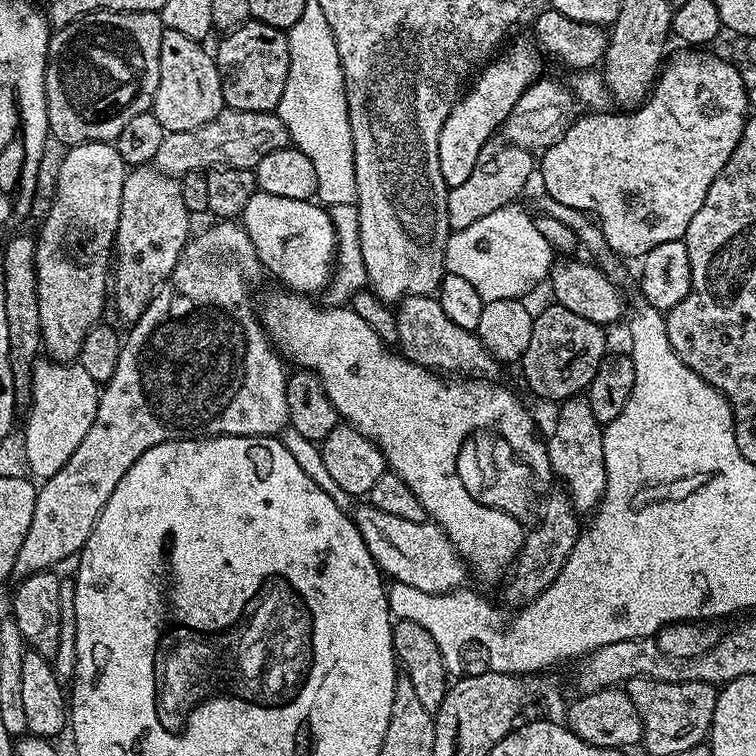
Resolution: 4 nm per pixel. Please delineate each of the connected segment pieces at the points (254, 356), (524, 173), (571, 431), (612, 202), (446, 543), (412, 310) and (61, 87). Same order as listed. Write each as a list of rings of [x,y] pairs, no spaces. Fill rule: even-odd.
[[[236,220],[212,222],[205,232],[189,239],[171,276],[160,285],[146,310],[127,329],[120,346],[114,378],[99,393],[98,412],[90,432],[65,465],[39,485],[34,516],[22,548],[14,559],[12,576],[23,578],[55,569],[55,564],[77,555],[94,530],[98,514],[110,502],[114,486],[126,470],[154,446],[171,440],[198,440],[209,436],[276,436],[288,424],[285,361],[268,339],[258,312],[252,309],[252,292],[244,276],[262,272],[254,243]]]
[[[500,138],[489,139],[476,156],[477,164],[474,166],[470,178],[466,178],[466,182],[462,182],[462,186],[448,189],[446,214],[449,229],[474,226],[474,222],[478,222],[478,218],[486,218],[486,214],[490,214],[494,210],[509,207],[515,201],[512,199],[527,186],[528,179],[531,176],[533,179],[534,156],[533,160],[532,156],[533,153],[529,149],[519,148],[516,144],[507,143]]]
[[[573,398],[563,401],[556,412],[556,425],[552,437],[547,437],[548,457],[552,467],[551,475],[561,480],[577,513],[591,513],[604,497],[606,490],[606,462],[602,454],[604,430],[594,418],[587,399]]]
[[[704,50],[680,51],[684,52],[678,53],[672,61],[669,59],[663,65],[650,95],[639,107],[629,111],[632,112],[629,116],[611,116],[611,111],[608,110],[596,110],[591,114],[581,115],[562,134],[564,144],[554,142],[550,147],[543,149],[541,156],[544,157],[541,160],[539,157],[538,160],[538,180],[540,176],[541,182],[544,183],[543,191],[545,193],[556,192],[556,201],[567,208],[577,208],[585,214],[591,213],[590,210],[593,208],[597,216],[595,219],[600,225],[600,233],[604,236],[604,243],[620,258],[625,258],[624,256],[643,258],[650,250],[654,250],[654,246],[662,246],[662,242],[684,239],[686,226],[690,226],[690,218],[694,218],[694,214],[702,210],[702,202],[706,202],[706,190],[710,190],[714,178],[718,178],[722,166],[726,166],[730,154],[738,146],[742,138],[742,130],[750,115],[748,95],[744,89],[744,77],[739,67],[736,69],[734,65],[726,64],[716,56],[707,56],[704,53],[707,51]]]
[[[367,502],[355,505],[354,519],[362,534],[362,542],[366,542],[366,550],[370,550],[374,562],[385,577],[434,595],[453,592],[464,584],[464,560],[437,524],[428,520],[406,522],[406,518],[394,518],[394,514],[386,514]]]
[[[435,295],[407,296],[395,309],[399,349],[409,360],[441,374],[459,374],[464,378],[495,377],[498,362],[484,348],[475,331],[458,326],[446,314],[443,303]]]
[[[86,12],[65,28],[56,28],[48,38],[48,57],[44,71],[44,85],[46,86],[46,114],[48,115],[48,131],[51,139],[61,140],[64,146],[85,144],[86,142],[115,142],[122,129],[138,114],[149,111],[152,99],[158,90],[158,74],[160,73],[160,43],[164,33],[164,24],[160,20],[159,12]]]

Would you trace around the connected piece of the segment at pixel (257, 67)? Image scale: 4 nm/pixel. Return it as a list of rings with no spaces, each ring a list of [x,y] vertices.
[[[250,18],[242,26],[225,31],[221,36],[224,37],[214,48],[214,55],[225,105],[247,112],[276,112],[280,107],[282,90],[286,90],[286,74],[290,70],[287,31]]]

